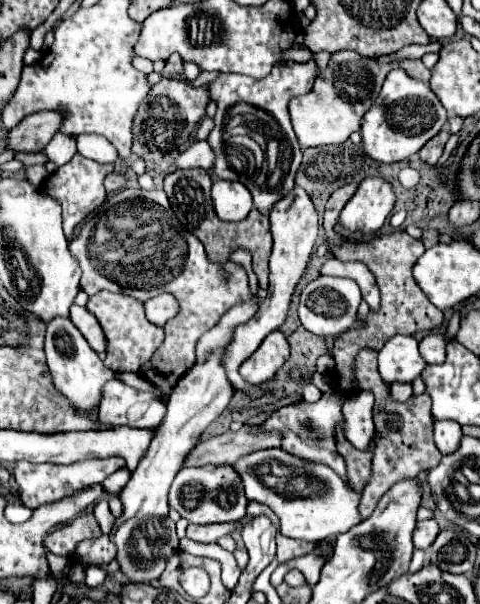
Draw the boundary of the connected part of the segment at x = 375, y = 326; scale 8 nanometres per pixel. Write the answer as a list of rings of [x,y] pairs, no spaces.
[[[349,183],[345,187],[339,187],[337,191],[333,191],[333,195],[327,201],[325,207],[325,217],[323,217],[323,227],[327,231],[327,243],[333,249],[333,255],[341,261],[361,261],[369,267],[369,271],[375,275],[377,285],[381,289],[381,309],[379,313],[369,313],[369,317],[365,319],[365,327],[357,333],[359,339],[363,341],[341,341],[341,353],[337,353],[337,345],[333,347],[333,355],[337,361],[337,383],[343,391],[353,393],[355,391],[355,375],[353,375],[353,363],[355,357],[351,357],[351,353],[367,347],[373,351],[381,351],[381,347],[393,337],[393,335],[415,335],[419,331],[431,331],[437,329],[443,323],[443,313],[427,299],[427,295],[423,295],[421,287],[415,283],[413,279],[413,265],[417,263],[417,259],[423,255],[425,247],[419,239],[413,239],[411,235],[407,235],[405,231],[401,233],[393,233],[393,235],[381,235],[379,239],[373,239],[373,243],[345,243],[341,239],[337,239],[337,235],[333,233],[333,227],[337,223],[339,211],[345,207],[345,203],[349,201],[349,197],[353,197],[353,193],[357,191],[357,183]]]

